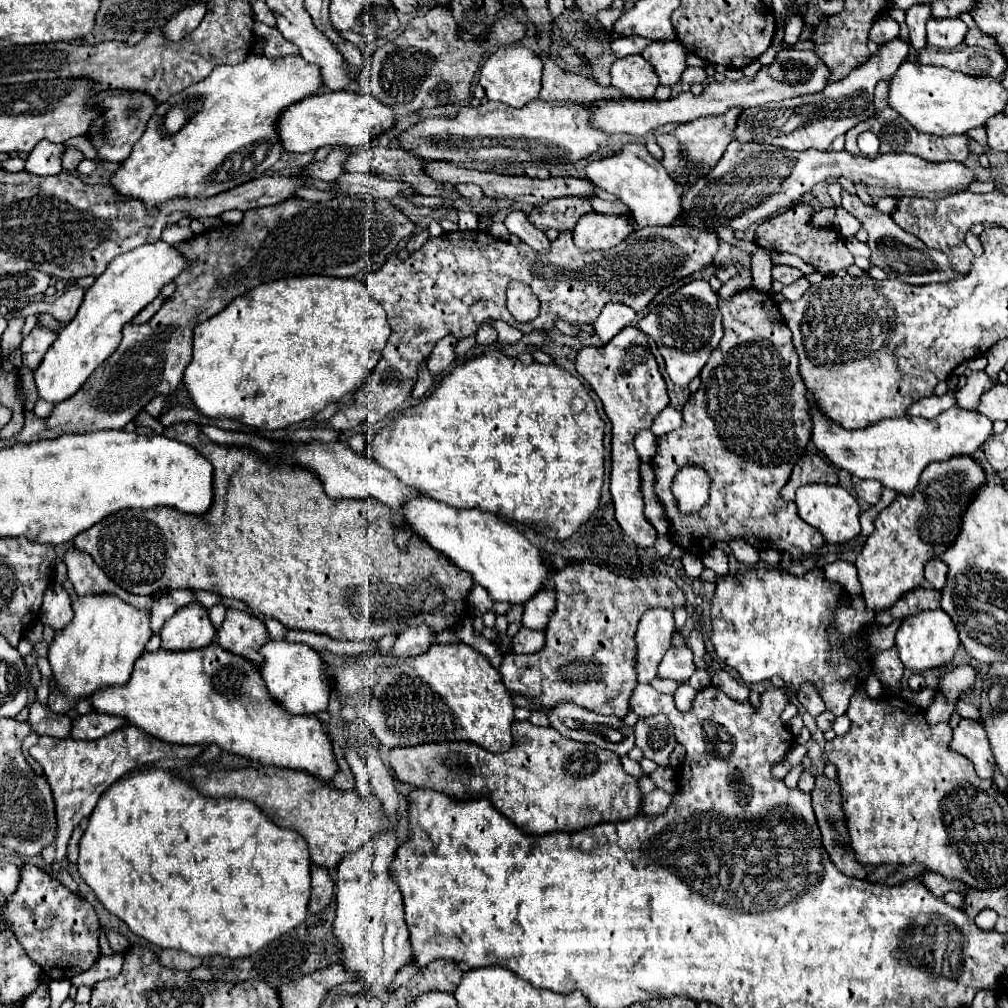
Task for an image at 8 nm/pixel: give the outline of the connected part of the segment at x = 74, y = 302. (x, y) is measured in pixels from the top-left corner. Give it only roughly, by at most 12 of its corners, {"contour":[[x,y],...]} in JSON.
{"contour":[[67,289],[53,301],[32,301],[21,316],[51,313],[63,327],[77,315],[83,289]]}

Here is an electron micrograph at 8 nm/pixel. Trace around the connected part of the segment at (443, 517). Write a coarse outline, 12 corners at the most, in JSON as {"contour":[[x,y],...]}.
{"contour":[[417,497],[413,533],[493,601],[525,605],[551,567],[517,527]]}

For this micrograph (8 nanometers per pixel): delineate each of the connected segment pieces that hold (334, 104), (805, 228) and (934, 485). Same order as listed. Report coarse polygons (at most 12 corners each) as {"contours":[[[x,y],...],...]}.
{"contours":[[[329,91],[277,117],[283,151],[363,147],[389,127],[391,107]],[[809,203],[763,221],[755,243],[821,273],[853,265],[833,227],[813,227]],[[923,471],[875,519],[855,567],[869,611],[921,585],[985,471]]]}

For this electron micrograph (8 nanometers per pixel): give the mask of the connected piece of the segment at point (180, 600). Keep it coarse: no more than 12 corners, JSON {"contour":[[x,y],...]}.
{"contour":[[189,589],[155,593],[151,631],[159,635],[165,621],[195,601]]}

